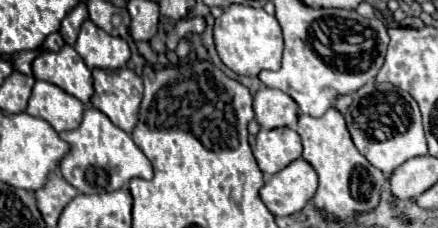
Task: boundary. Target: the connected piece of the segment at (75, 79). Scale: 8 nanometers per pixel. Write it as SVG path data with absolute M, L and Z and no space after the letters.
M64 46L60 52L42 52L32 64L34 78L56 84L64 92L78 98L82 104L90 104L94 86L92 72L72 46Z

